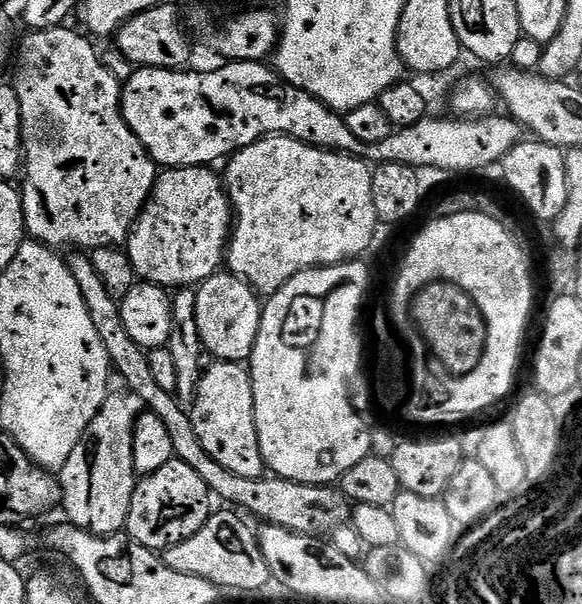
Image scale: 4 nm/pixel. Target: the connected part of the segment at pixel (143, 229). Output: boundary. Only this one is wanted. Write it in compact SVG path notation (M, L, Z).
M207 166L169 168L156 175L155 189L131 228L125 251L140 281L168 290L191 290L224 267L232 231L231 197L220 173Z

